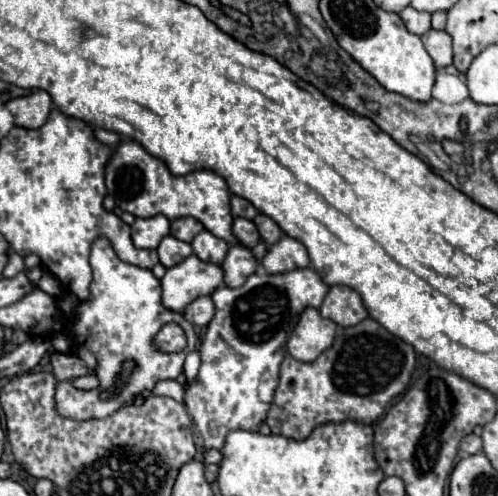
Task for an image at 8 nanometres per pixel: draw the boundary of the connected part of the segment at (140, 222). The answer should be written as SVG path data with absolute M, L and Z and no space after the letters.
M156 215L150 219L136 219L132 223L132 241L140 249L156 249L170 233L170 221L164 215Z

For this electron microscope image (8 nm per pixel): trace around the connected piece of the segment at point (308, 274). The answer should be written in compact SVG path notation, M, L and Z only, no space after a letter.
M310 267L280 275L260 273L250 275L238 289L222 285L212 293L216 313L198 351L202 359L200 371L188 385L184 399L206 449L222 449L226 435L234 429L260 429L278 387L288 335L298 323L300 313L306 307L318 309L330 289Z

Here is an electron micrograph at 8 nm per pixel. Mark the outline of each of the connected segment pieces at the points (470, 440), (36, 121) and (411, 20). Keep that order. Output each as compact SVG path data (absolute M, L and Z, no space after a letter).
M470 433L470 435L466 435L466 437L460 441L460 449L462 449L464 453L468 453L468 455L478 453L478 451L482 449L482 439L480 439L478 435Z
M36 91L26 97L18 97L6 103L6 109L14 115L14 123L24 129L38 129L46 123L50 113L50 95L46 91Z
M406 7L400 11L400 17L406 25L406 29L410 33L416 33L416 35L424 35L432 25L430 25L430 13L422 13L422 11L416 11L414 7Z

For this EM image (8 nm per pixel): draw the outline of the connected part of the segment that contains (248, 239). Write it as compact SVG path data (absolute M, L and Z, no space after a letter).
M236 217L232 231L234 231L234 235L238 237L238 241L240 241L242 245L246 245L246 247L254 247L254 245L260 241L258 229L256 229L256 225L254 225L250 219Z

